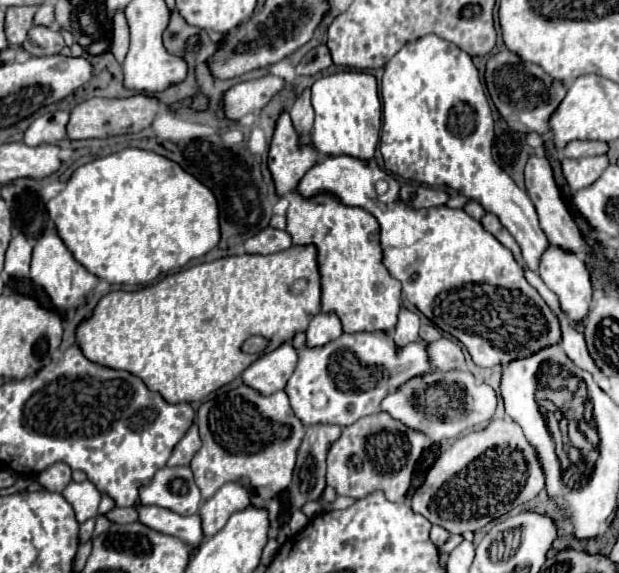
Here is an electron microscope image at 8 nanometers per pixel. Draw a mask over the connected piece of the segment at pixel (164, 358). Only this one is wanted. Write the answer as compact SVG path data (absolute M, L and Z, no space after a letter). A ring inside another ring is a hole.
M302 245L302 247L290 247L272 255L238 255L238 257L222 257L216 259L212 263L200 263L194 267L188 267L184 271L166 275L164 279L160 279L158 283L138 289L138 291L112 291L106 297L100 299L94 315L90 319L86 319L78 331L76 331L76 343L80 345L80 349L84 351L84 355L104 367L112 367L112 369L124 369L136 377L140 377L148 389L160 393L168 403L194 403L194 401L202 401L206 395L210 395L212 391L232 383L248 365L252 365L252 361L256 361L256 355L246 355L242 351L242 343L252 337L252 335L262 335L268 337L270 343L266 347L266 352L272 352L282 343L290 343L292 341L292 333L300 333L306 331L308 323L310 323L310 315L318 315L320 313L320 271L318 271L318 259L316 259L316 247L314 245Z

